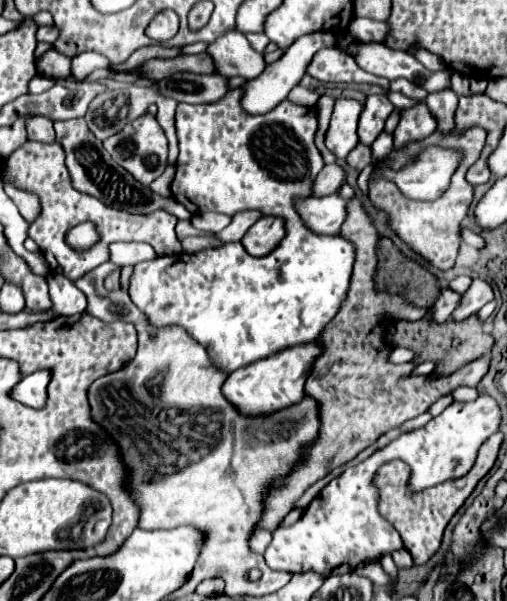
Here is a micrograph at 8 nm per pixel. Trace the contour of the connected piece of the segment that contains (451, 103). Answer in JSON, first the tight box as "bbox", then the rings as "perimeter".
{"bbox":[426,89,458,135],"perimeter":[[[452,89],[440,91],[440,93],[432,93],[426,97],[426,105],[430,109],[430,113],[434,115],[436,123],[438,123],[438,131],[442,135],[452,133],[454,129],[454,111],[458,105],[458,97]]]}

